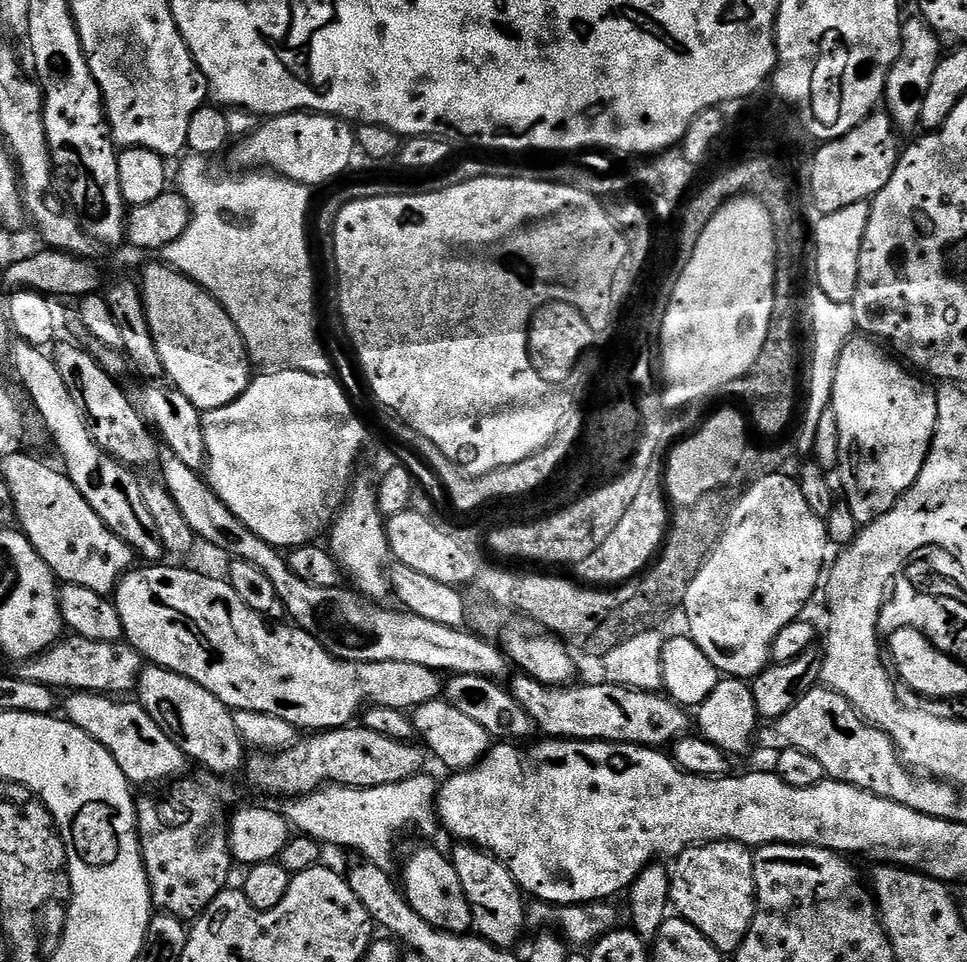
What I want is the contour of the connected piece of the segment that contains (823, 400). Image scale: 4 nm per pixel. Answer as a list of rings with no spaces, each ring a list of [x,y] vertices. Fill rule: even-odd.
[[[811,287],[808,296],[810,316],[810,368],[808,370],[808,396],[804,412],[804,428],[798,438],[799,450],[809,455],[814,448],[815,434],[822,414],[831,407],[834,374],[837,372],[841,350],[857,331],[852,304],[834,302],[817,287]]]

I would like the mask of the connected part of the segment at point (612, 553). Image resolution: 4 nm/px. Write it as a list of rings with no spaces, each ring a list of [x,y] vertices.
[[[649,478],[646,482],[642,482],[638,494],[634,497],[634,502],[630,502],[626,514],[622,514],[622,522],[618,522],[618,526],[614,526],[610,538],[606,538],[606,542],[602,542],[602,546],[598,546],[598,550],[591,552],[587,558],[582,558],[582,562],[575,564],[575,579],[584,586],[619,586],[625,584],[626,581],[641,575],[655,561],[667,537],[669,527],[670,503],[665,495],[663,479]]]

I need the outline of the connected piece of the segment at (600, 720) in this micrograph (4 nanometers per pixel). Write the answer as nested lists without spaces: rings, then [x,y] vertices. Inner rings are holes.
[[[516,674],[511,677],[512,686],[510,693],[532,719],[537,729],[544,731],[543,735],[548,738],[562,740],[607,740],[610,744],[640,744],[643,748],[663,749],[680,739],[689,731],[689,714],[673,699],[660,692],[643,692],[637,688],[623,688],[620,684],[584,684],[581,688],[573,686],[553,686],[543,684],[533,676]]]

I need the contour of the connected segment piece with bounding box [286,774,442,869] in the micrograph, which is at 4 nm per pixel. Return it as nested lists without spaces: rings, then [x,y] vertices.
[[[427,774],[377,788],[325,786],[306,796],[289,799],[286,819],[297,833],[325,845],[337,844],[352,852],[361,852],[367,863],[391,869],[396,860],[396,839],[411,824],[420,824],[421,830],[428,836],[441,835],[442,825],[436,814],[437,791],[438,780]]]

